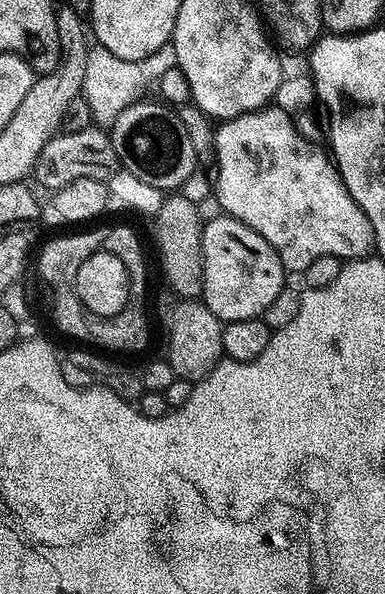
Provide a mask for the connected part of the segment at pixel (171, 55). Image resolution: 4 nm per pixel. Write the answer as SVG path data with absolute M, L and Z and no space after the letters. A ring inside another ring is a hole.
M171 43L163 45L158 52L152 53L142 61L124 61L115 57L106 47L93 45L85 66L84 82L81 95L90 106L93 125L97 129L109 131L118 116L130 103L137 101L151 83L157 83L162 74L177 66L177 53Z

